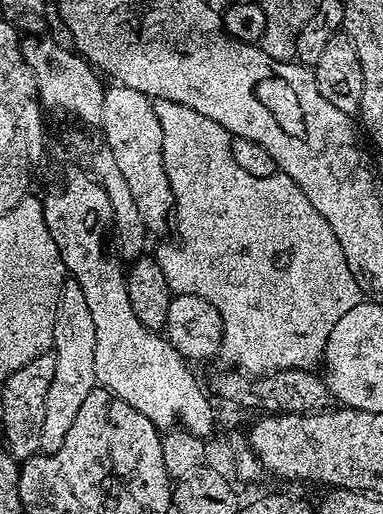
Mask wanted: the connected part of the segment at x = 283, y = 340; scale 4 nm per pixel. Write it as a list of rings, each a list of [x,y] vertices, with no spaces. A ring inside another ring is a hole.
[[[154,101],[154,110],[160,119],[160,127],[164,131],[164,147],[162,148],[164,171],[168,175],[168,183],[174,192],[172,229],[178,232],[178,241],[164,242],[155,253],[152,253],[152,257],[153,260],[160,263],[160,271],[164,271],[164,279],[168,279],[171,294],[196,295],[200,299],[212,303],[212,307],[216,307],[216,311],[220,311],[220,319],[222,320],[220,357],[221,360],[224,359],[232,364],[229,366],[237,367],[250,375],[262,372],[266,375],[278,375],[284,369],[313,370],[314,364],[317,361],[319,364],[323,360],[328,335],[332,335],[332,327],[336,327],[336,323],[340,323],[340,318],[343,315],[348,315],[348,311],[352,311],[352,307],[356,307],[364,300],[364,294],[356,283],[354,273],[348,271],[344,251],[340,251],[340,243],[336,239],[336,235],[332,235],[332,227],[324,219],[324,215],[320,215],[320,211],[316,211],[316,207],[312,207],[312,203],[308,203],[308,195],[304,195],[304,191],[300,191],[300,187],[296,187],[296,183],[292,183],[292,179],[288,179],[288,175],[277,172],[271,177],[257,177],[256,175],[248,175],[248,171],[244,171],[244,167],[239,167],[236,164],[236,159],[232,159],[230,132],[224,127],[220,127],[220,123],[208,119],[208,115],[200,115],[200,111],[192,111],[192,107],[184,107],[180,103],[172,103],[171,101]]]

